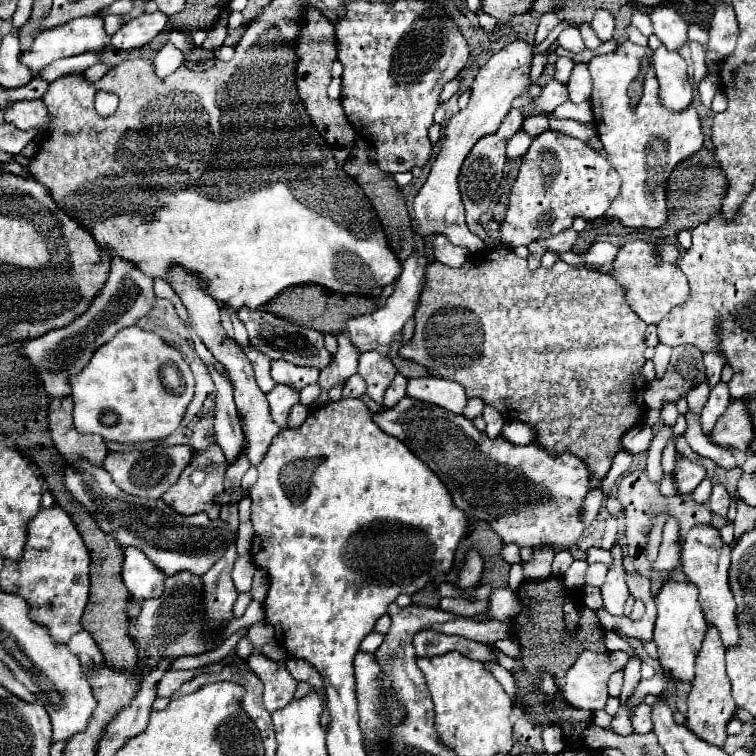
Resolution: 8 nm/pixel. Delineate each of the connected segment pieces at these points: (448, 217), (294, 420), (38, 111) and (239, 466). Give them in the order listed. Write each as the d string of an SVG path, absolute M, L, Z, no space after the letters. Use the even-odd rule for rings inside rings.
M513 40L503 50L493 54L489 58L489 62L475 76L475 82L471 86L471 100L469 100L465 110L461 110L459 114L455 114L447 122L441 152L439 152L437 160L431 166L427 182L423 184L419 194L415 196L415 202L413 202L415 218L417 218L415 232L419 236L425 238L425 236L443 234L461 248L467 248L471 252L483 250L483 246L485 246L483 240L479 236L471 234L467 224L465 224L465 210L463 210L463 202L461 202L461 194L459 194L459 186L457 186L459 168L461 168L465 156L469 154L471 146L479 138L495 134L499 130L501 120L507 116L507 112L511 110L511 102L519 94L523 94L527 90L527 92L531 92L531 96L537 96L543 90L541 86L531 86L529 84L531 60L533 60L533 44Z
M295 404L291 410L289 410L289 418L287 418L287 426L289 428L295 428L295 426L301 426L305 422L305 418L309 416L311 408L309 406L301 406L301 404Z
M42 99L31 102L13 102L11 106L1 108L3 120L17 126L19 130L31 130L35 126L47 126L49 124L49 112L43 106Z
M243 440L243 450L241 450L241 454L237 456L237 462L229 464L229 468L227 468L227 472L225 472L225 490L237 488L237 486L241 484L241 476L247 472L249 466L251 466L251 464L249 464L249 460L245 458L245 440Z

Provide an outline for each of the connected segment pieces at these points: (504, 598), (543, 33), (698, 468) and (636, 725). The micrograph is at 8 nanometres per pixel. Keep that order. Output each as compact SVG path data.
M497 588L489 598L489 610L485 614L507 622L507 620L515 618L519 614L519 610L521 610L521 602L519 602L517 594L507 588Z
M555 12L543 14L539 20L539 26L537 26L537 32L535 32L535 42L541 44L557 24L559 24L559 16Z
M679 456L679 458L675 458L673 474L675 474L675 488L681 494L691 494L705 478L705 466L697 460L689 460L685 456Z
M641 702L637 708L635 708L635 714L631 718L631 724L633 724L633 732L635 734L647 734L653 730L653 722L651 722L651 708Z

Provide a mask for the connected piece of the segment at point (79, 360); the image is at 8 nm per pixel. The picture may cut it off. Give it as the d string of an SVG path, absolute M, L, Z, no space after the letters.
M113 258L109 278L87 308L87 312L75 318L65 328L51 330L33 340L23 340L19 344L19 354L31 360L31 364L35 366L35 374L43 382L49 398L65 398L71 394L69 378L73 374L79 374L87 366L93 352L109 342L121 328L133 326L139 318L149 314L155 306L155 300L157 296L153 292L153 280L147 278L139 268L135 270L129 262Z

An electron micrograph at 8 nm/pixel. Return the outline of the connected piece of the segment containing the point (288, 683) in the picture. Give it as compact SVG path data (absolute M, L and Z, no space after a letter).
M253 652L247 658L247 664L261 678L261 682L265 686L263 700L265 700L265 708L269 712L281 710L281 708L285 708L285 704L289 704L293 700L297 680L287 672L285 666L261 656L259 652Z

